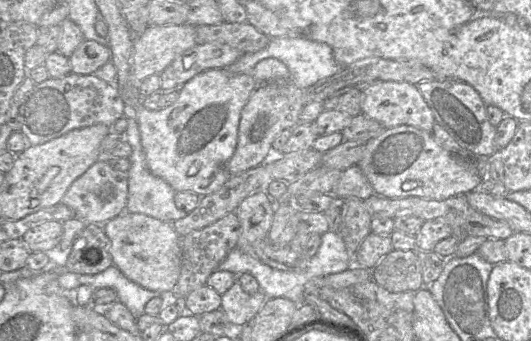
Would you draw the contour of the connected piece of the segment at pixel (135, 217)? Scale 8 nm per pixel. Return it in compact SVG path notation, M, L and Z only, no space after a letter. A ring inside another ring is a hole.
M124 211L102 227L110 241L113 265L143 288L161 292L161 297L172 298L181 271L181 237L172 223Z

